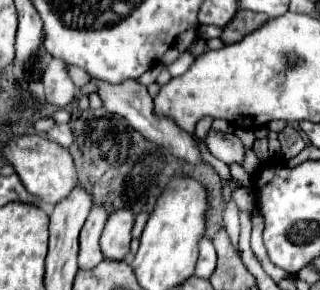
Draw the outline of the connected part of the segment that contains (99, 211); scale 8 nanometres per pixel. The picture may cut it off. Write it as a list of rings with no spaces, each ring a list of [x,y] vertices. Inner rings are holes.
[[[94,205],[82,231],[80,231],[80,251],[78,251],[78,267],[80,269],[92,269],[96,267],[104,257],[98,245],[100,233],[106,223],[106,209],[102,205]]]

